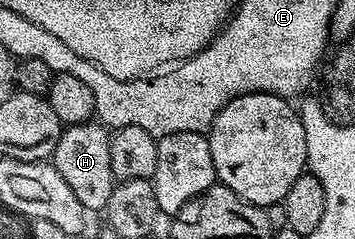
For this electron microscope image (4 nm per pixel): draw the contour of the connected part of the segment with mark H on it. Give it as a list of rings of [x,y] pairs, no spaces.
[[[101,122],[68,125],[62,131],[51,157],[55,170],[63,174],[67,186],[71,186],[75,198],[79,198],[79,202],[83,202],[87,210],[93,210],[93,208],[103,210],[107,202],[111,202],[115,181],[111,170],[110,135],[110,129]]]

